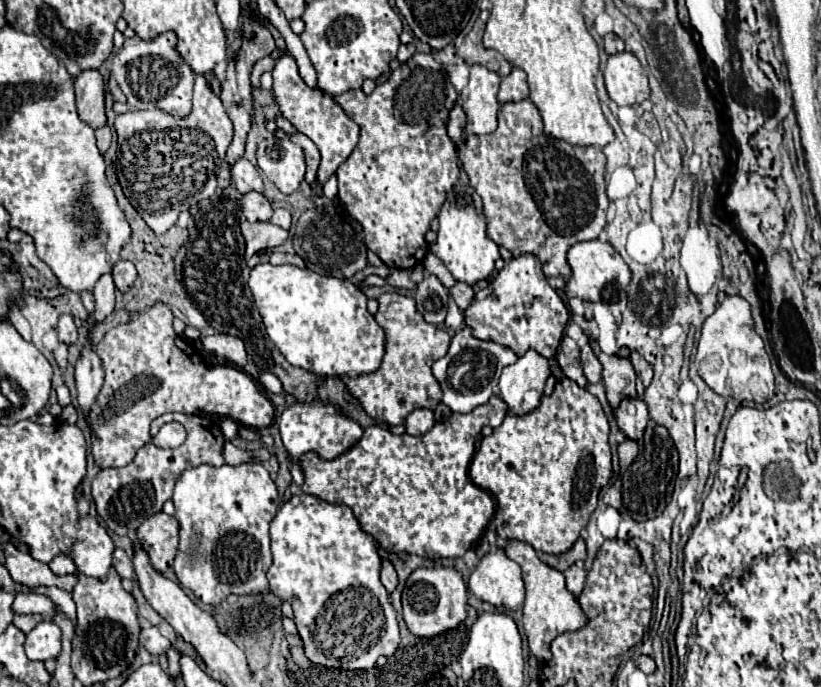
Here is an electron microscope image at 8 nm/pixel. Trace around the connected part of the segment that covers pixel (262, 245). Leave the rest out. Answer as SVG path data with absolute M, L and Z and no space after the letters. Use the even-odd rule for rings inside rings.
M243 220L241 230L245 236L247 258L253 256L255 252L261 252L261 250L273 250L273 248L285 244L289 238L289 232L275 226L275 224L263 224L263 222L249 224L247 220Z

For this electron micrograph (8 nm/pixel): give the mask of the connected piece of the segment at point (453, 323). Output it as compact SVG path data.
M449 298L449 312L447 312L447 318L445 318L445 326L447 326L447 328L457 330L461 322L463 322L463 312L457 308L455 300L453 300L453 298Z

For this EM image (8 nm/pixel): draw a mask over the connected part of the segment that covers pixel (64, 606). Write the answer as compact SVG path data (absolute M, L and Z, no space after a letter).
M39 586L39 588L35 588L35 592L39 592L39 594L47 594L55 604L57 604L57 608L59 608L59 612L63 612L63 614L67 614L73 622L75 622L75 602L73 602L73 598L65 592L65 590L59 590L59 588L45 588L45 586Z

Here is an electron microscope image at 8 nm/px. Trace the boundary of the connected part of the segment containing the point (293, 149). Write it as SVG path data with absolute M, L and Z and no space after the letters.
M265 138L257 148L257 164L283 194L293 194L305 178L303 150L289 138Z

